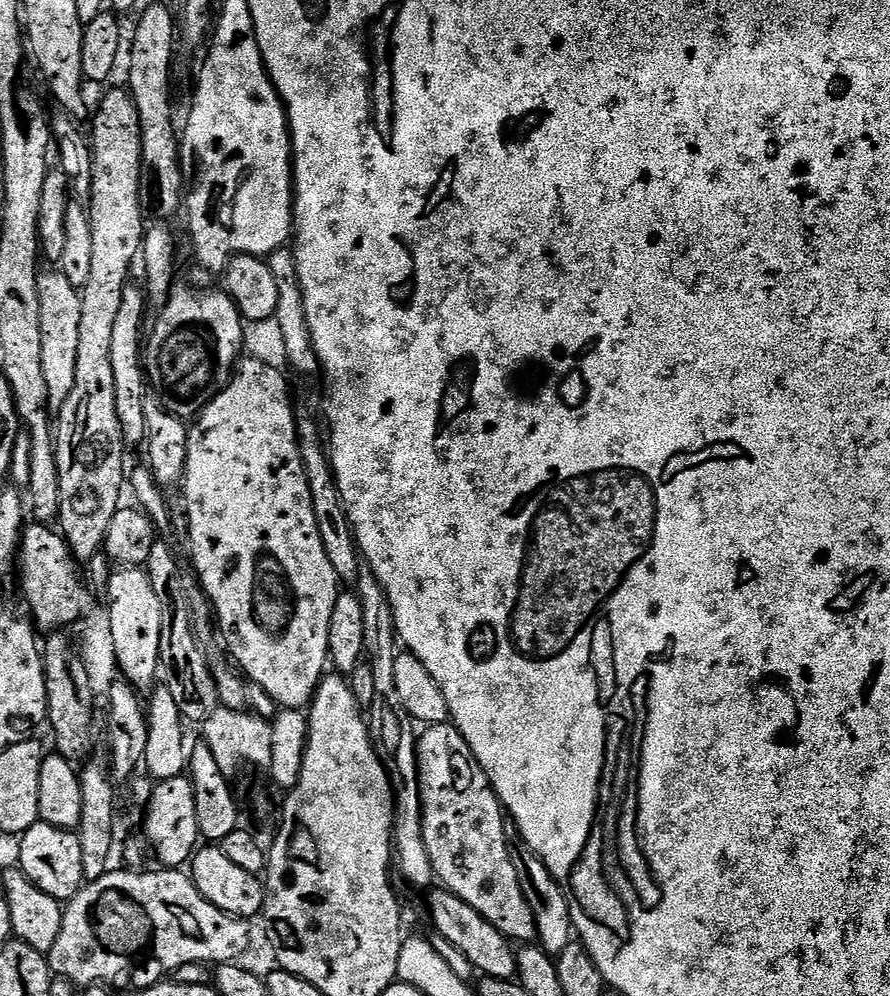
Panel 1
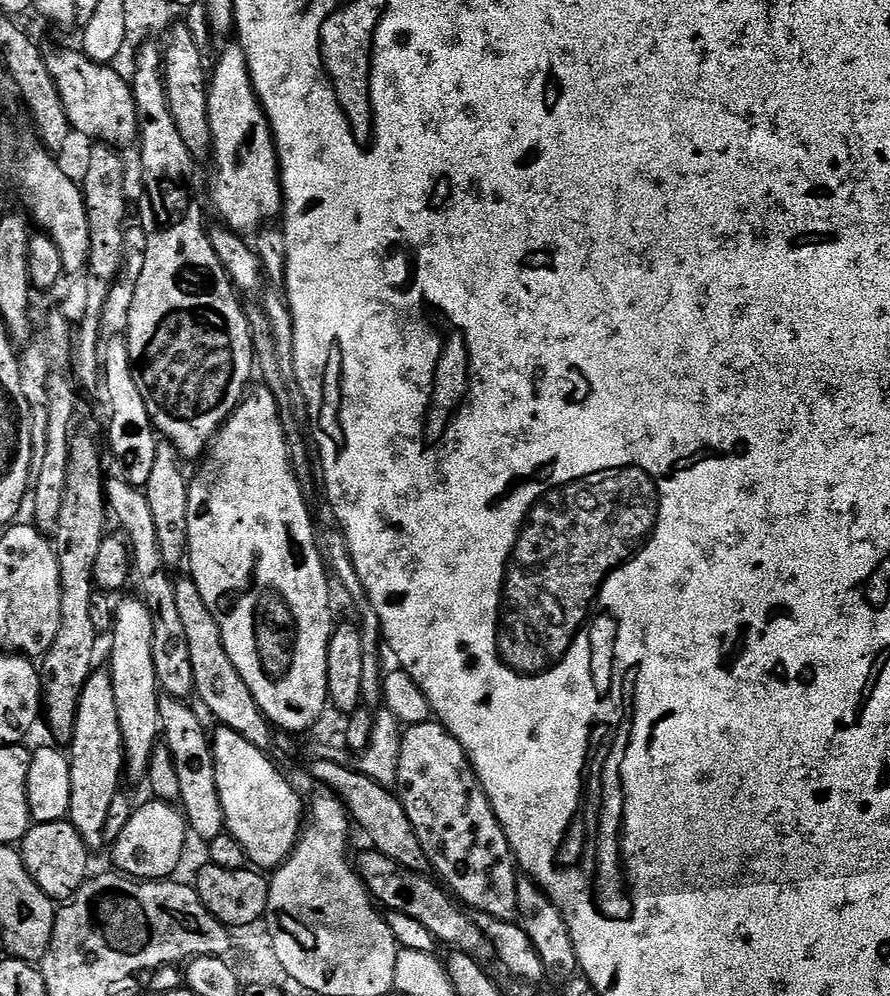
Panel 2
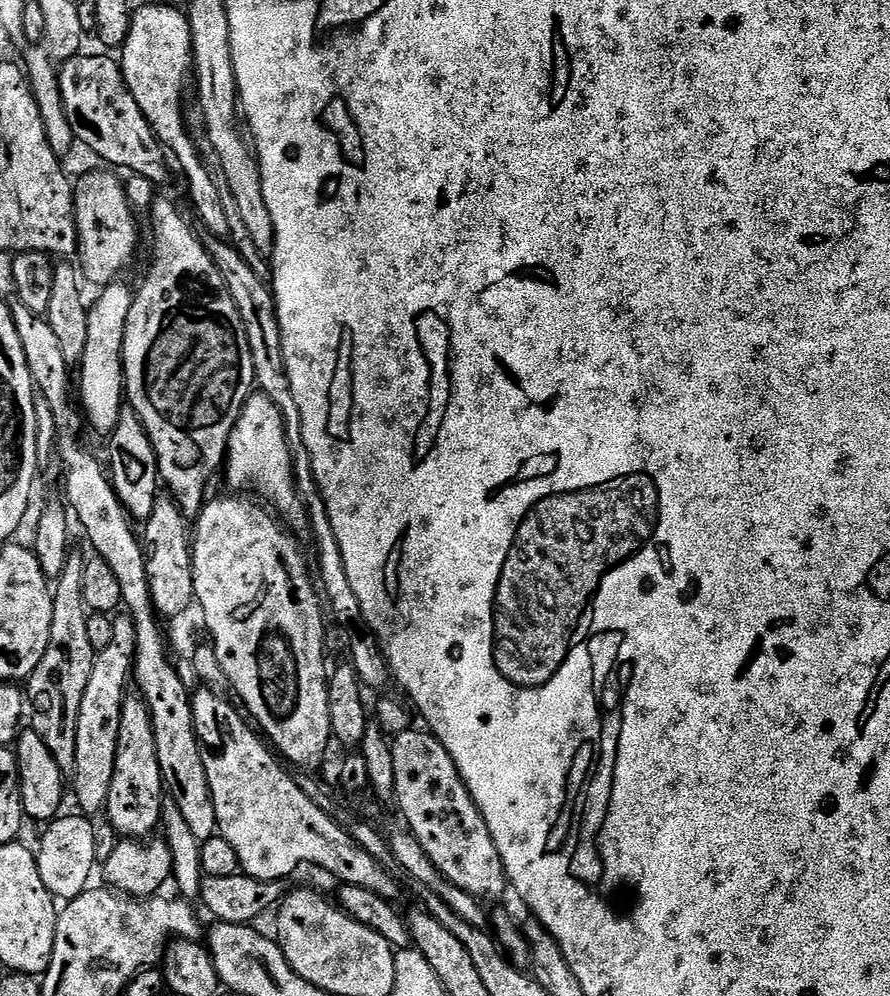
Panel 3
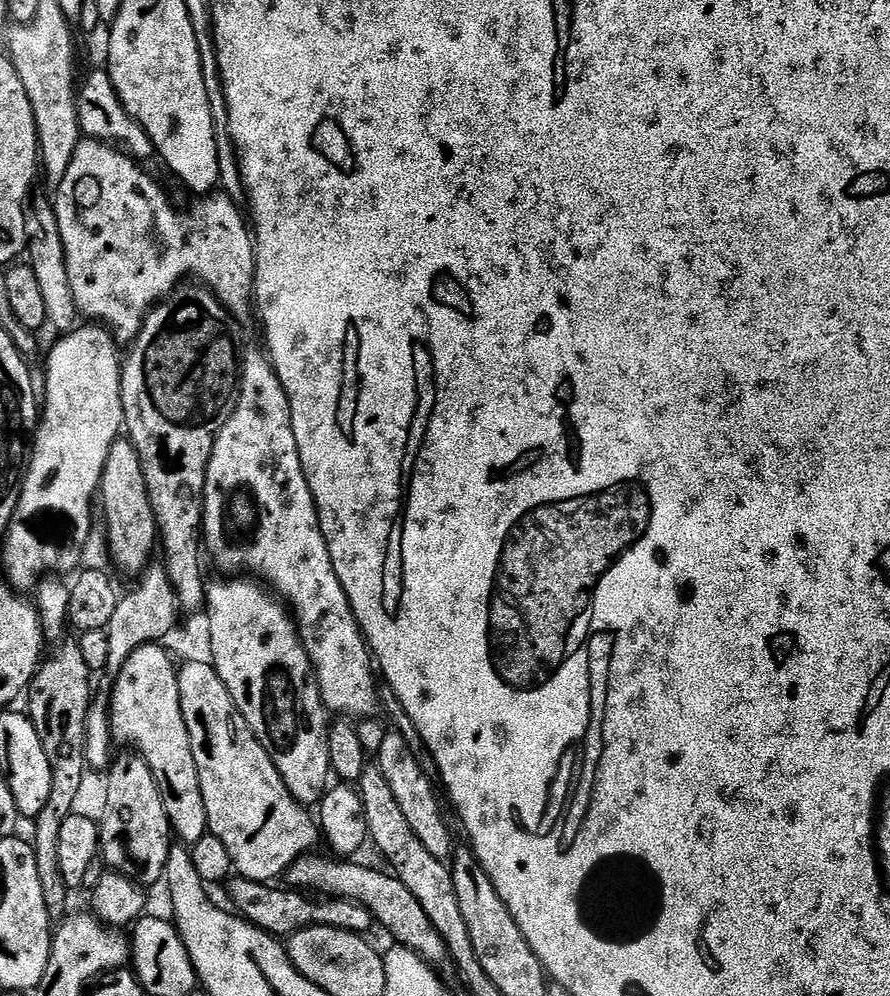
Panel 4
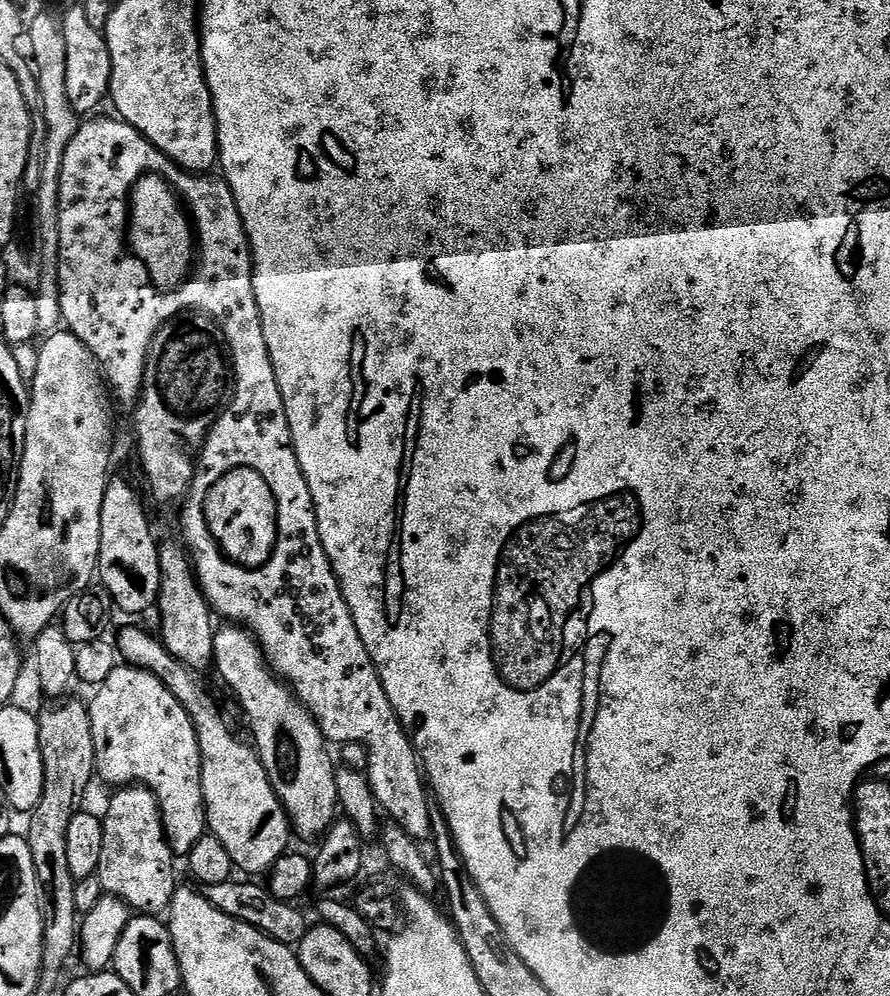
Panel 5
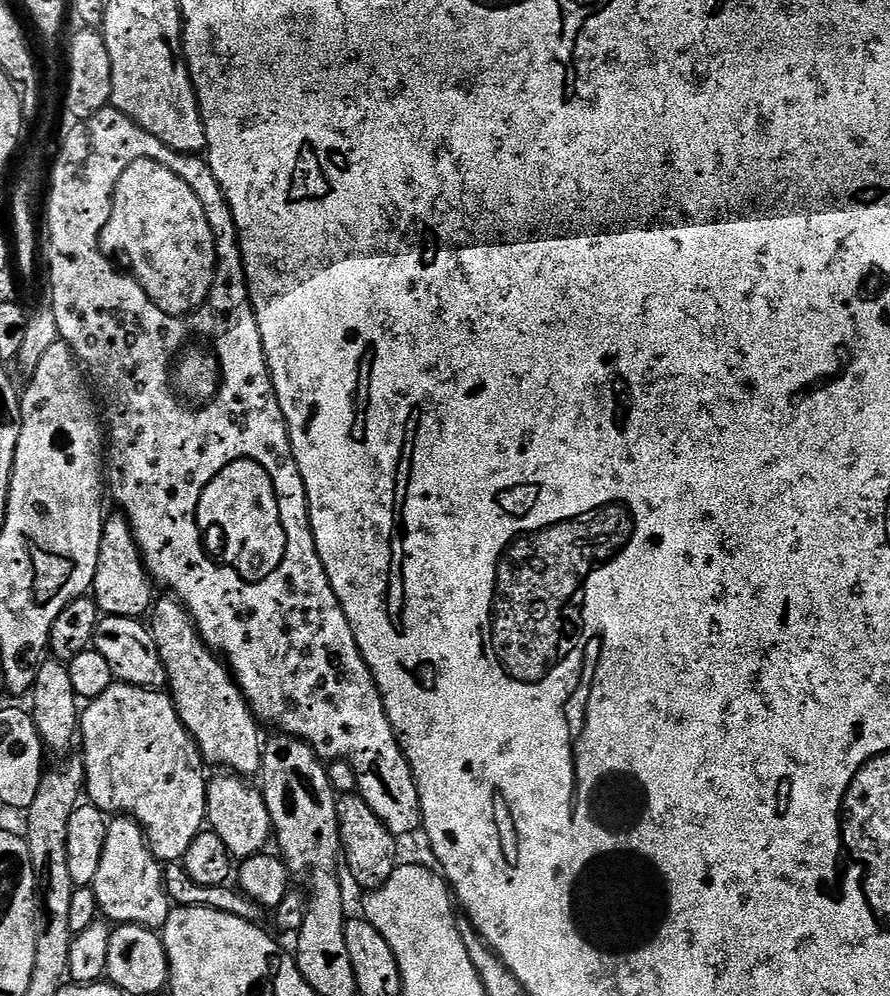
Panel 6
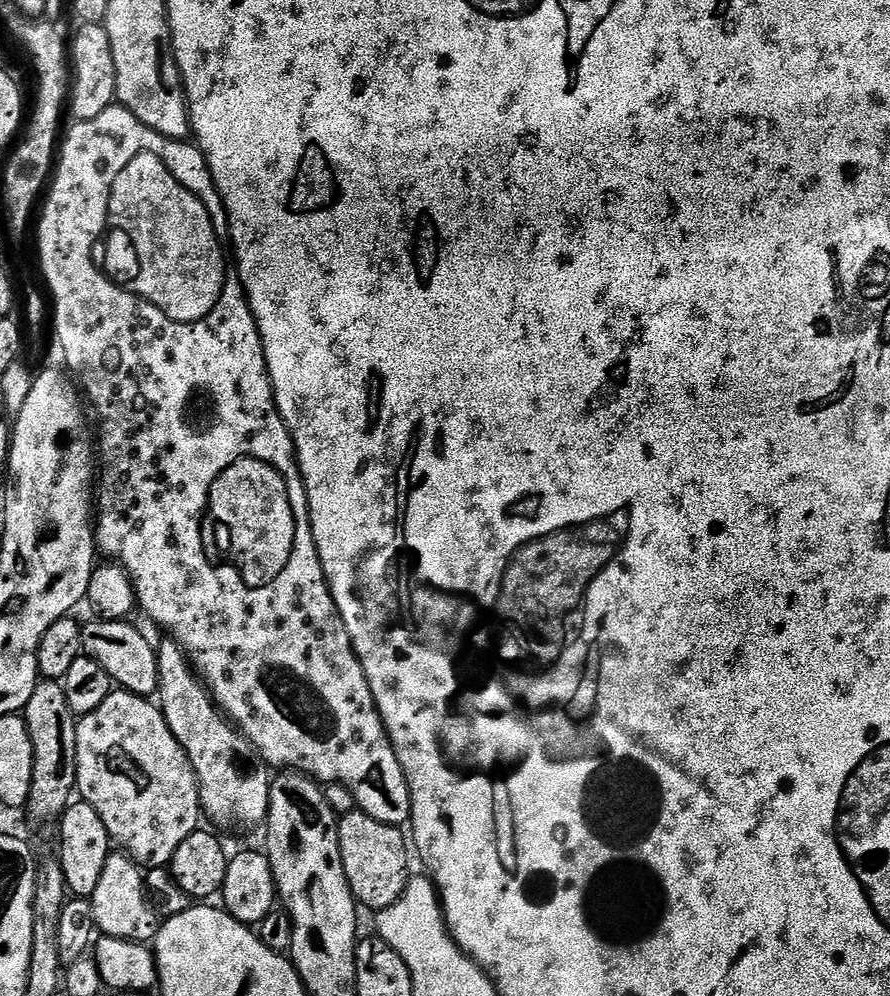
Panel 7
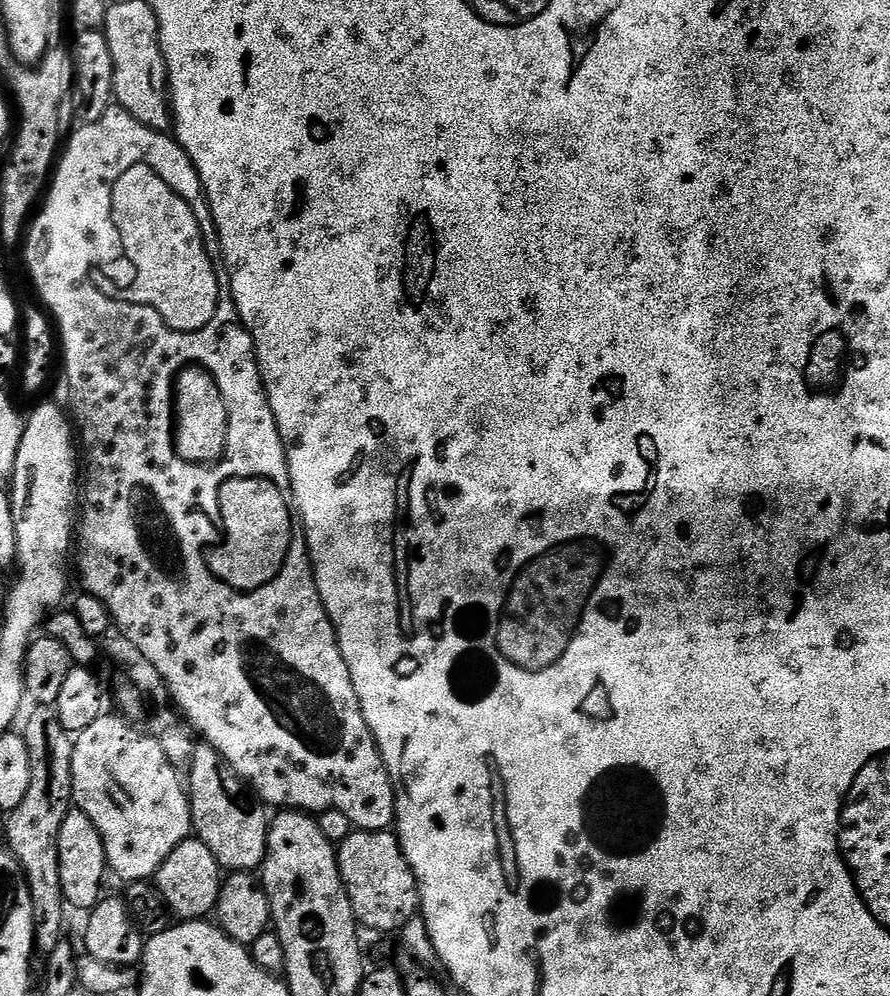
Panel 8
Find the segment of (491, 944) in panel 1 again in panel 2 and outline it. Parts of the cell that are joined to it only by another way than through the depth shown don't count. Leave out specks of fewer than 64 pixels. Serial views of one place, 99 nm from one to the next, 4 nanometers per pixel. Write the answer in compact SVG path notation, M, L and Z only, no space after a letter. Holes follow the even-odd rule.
M367 851L361 854L360 860L358 856L358 871L377 905L383 906L388 912L407 914L422 922L422 926L426 926L426 930L430 930L441 945L449 944L449 949L474 956L481 962L493 955L491 943L475 925L473 917L431 875L407 869L378 851Z

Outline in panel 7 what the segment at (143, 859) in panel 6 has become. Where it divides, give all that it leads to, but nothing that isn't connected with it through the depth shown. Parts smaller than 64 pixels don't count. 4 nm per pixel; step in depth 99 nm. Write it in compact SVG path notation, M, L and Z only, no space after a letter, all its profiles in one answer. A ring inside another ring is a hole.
M113 851L106 858L106 864L102 866L102 876L98 878L98 886L94 886L90 901L92 923L100 936L129 940L135 944L151 945L155 941L162 920L149 901L145 873L141 865L123 851Z

